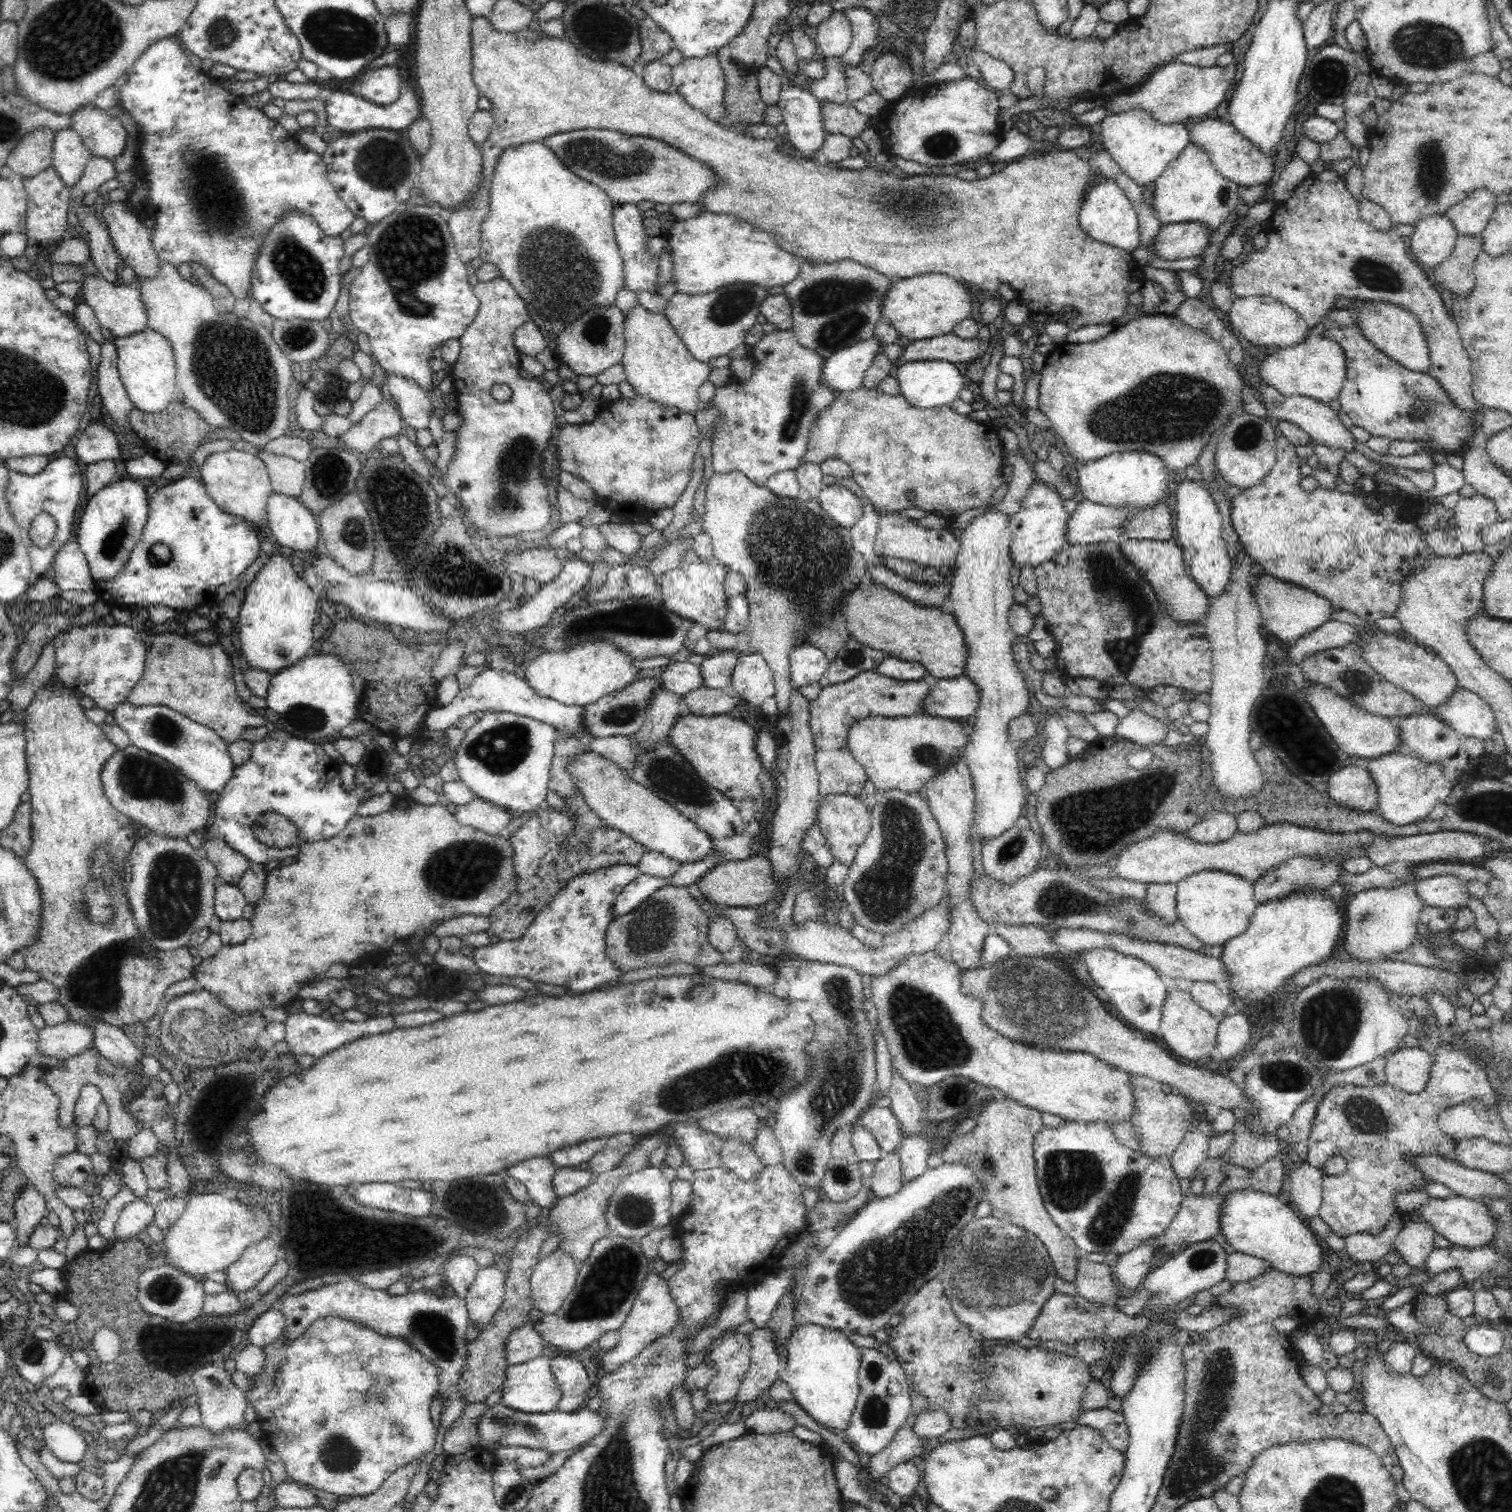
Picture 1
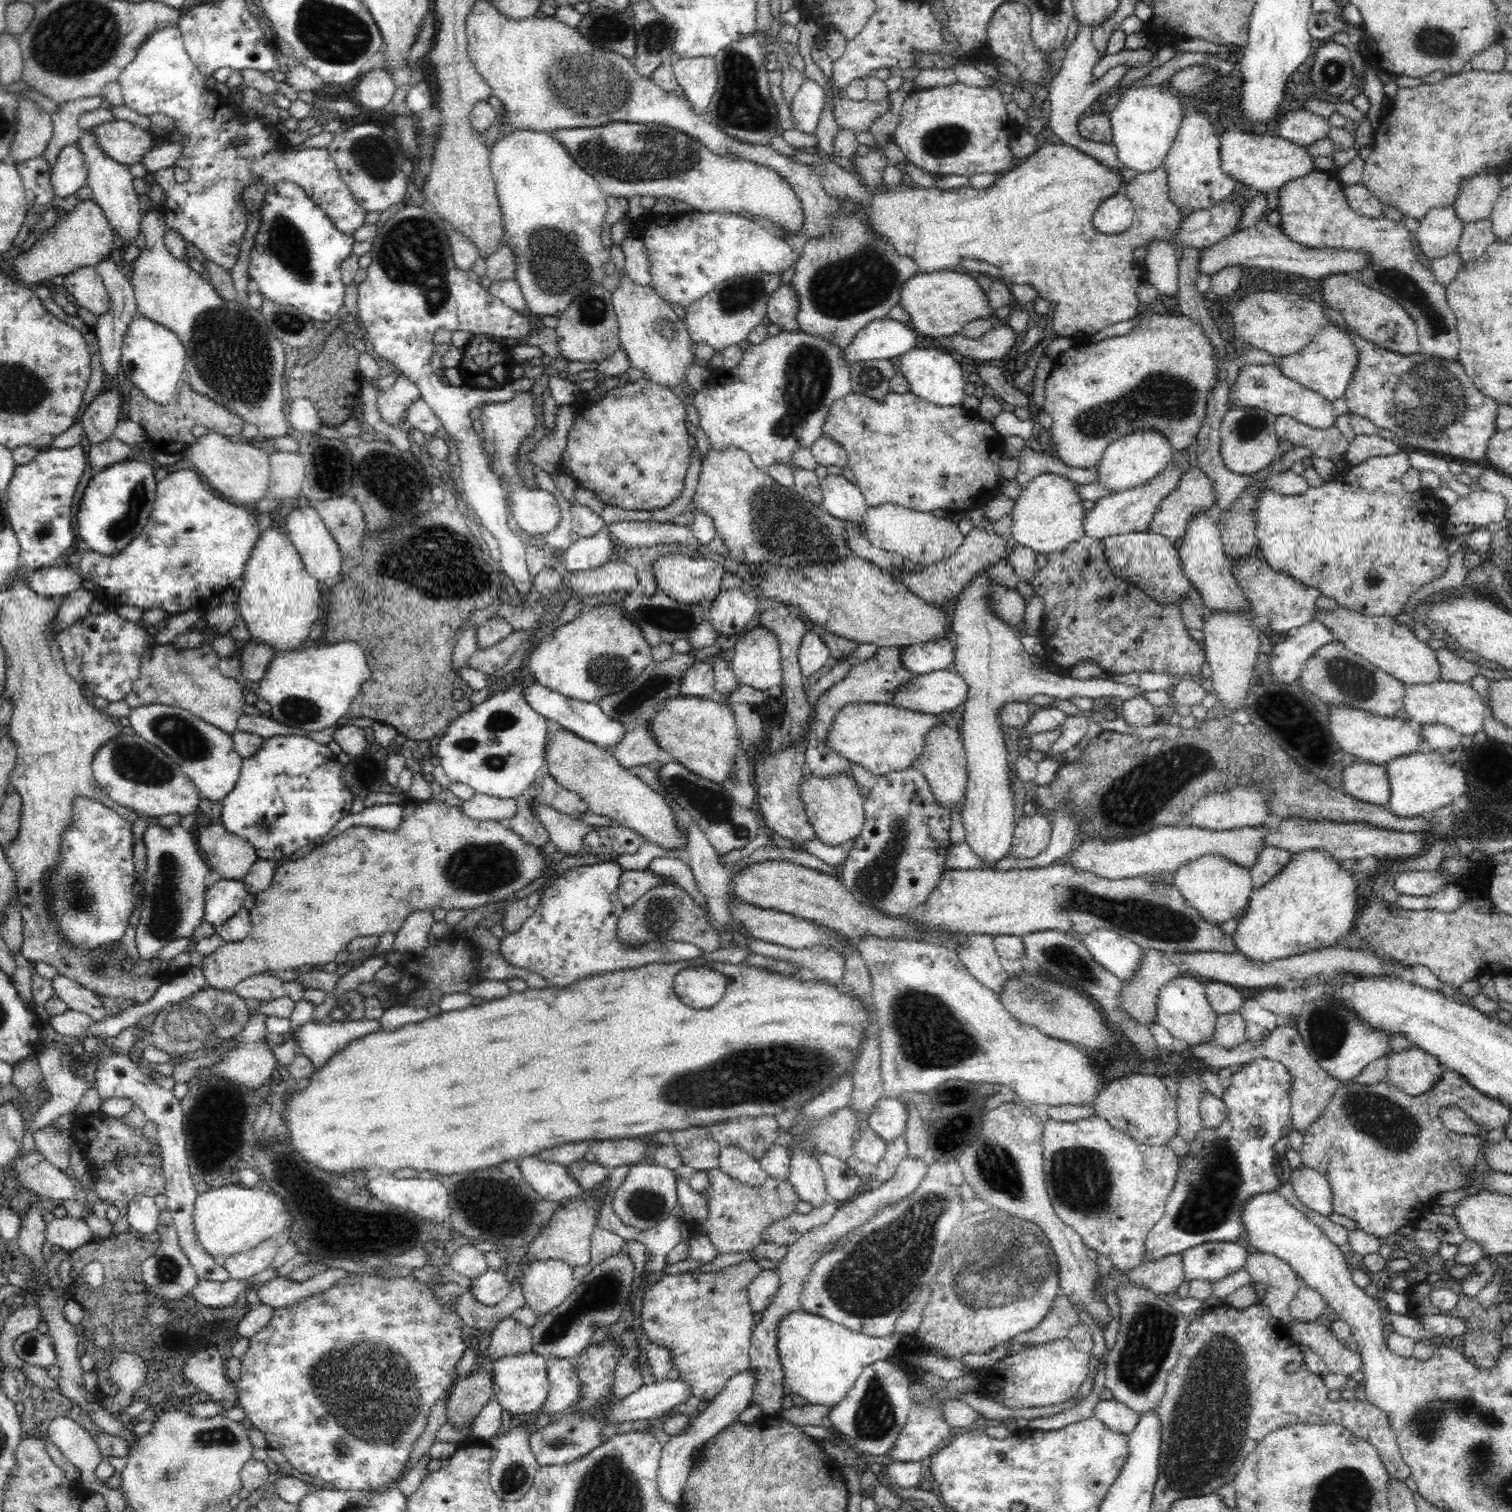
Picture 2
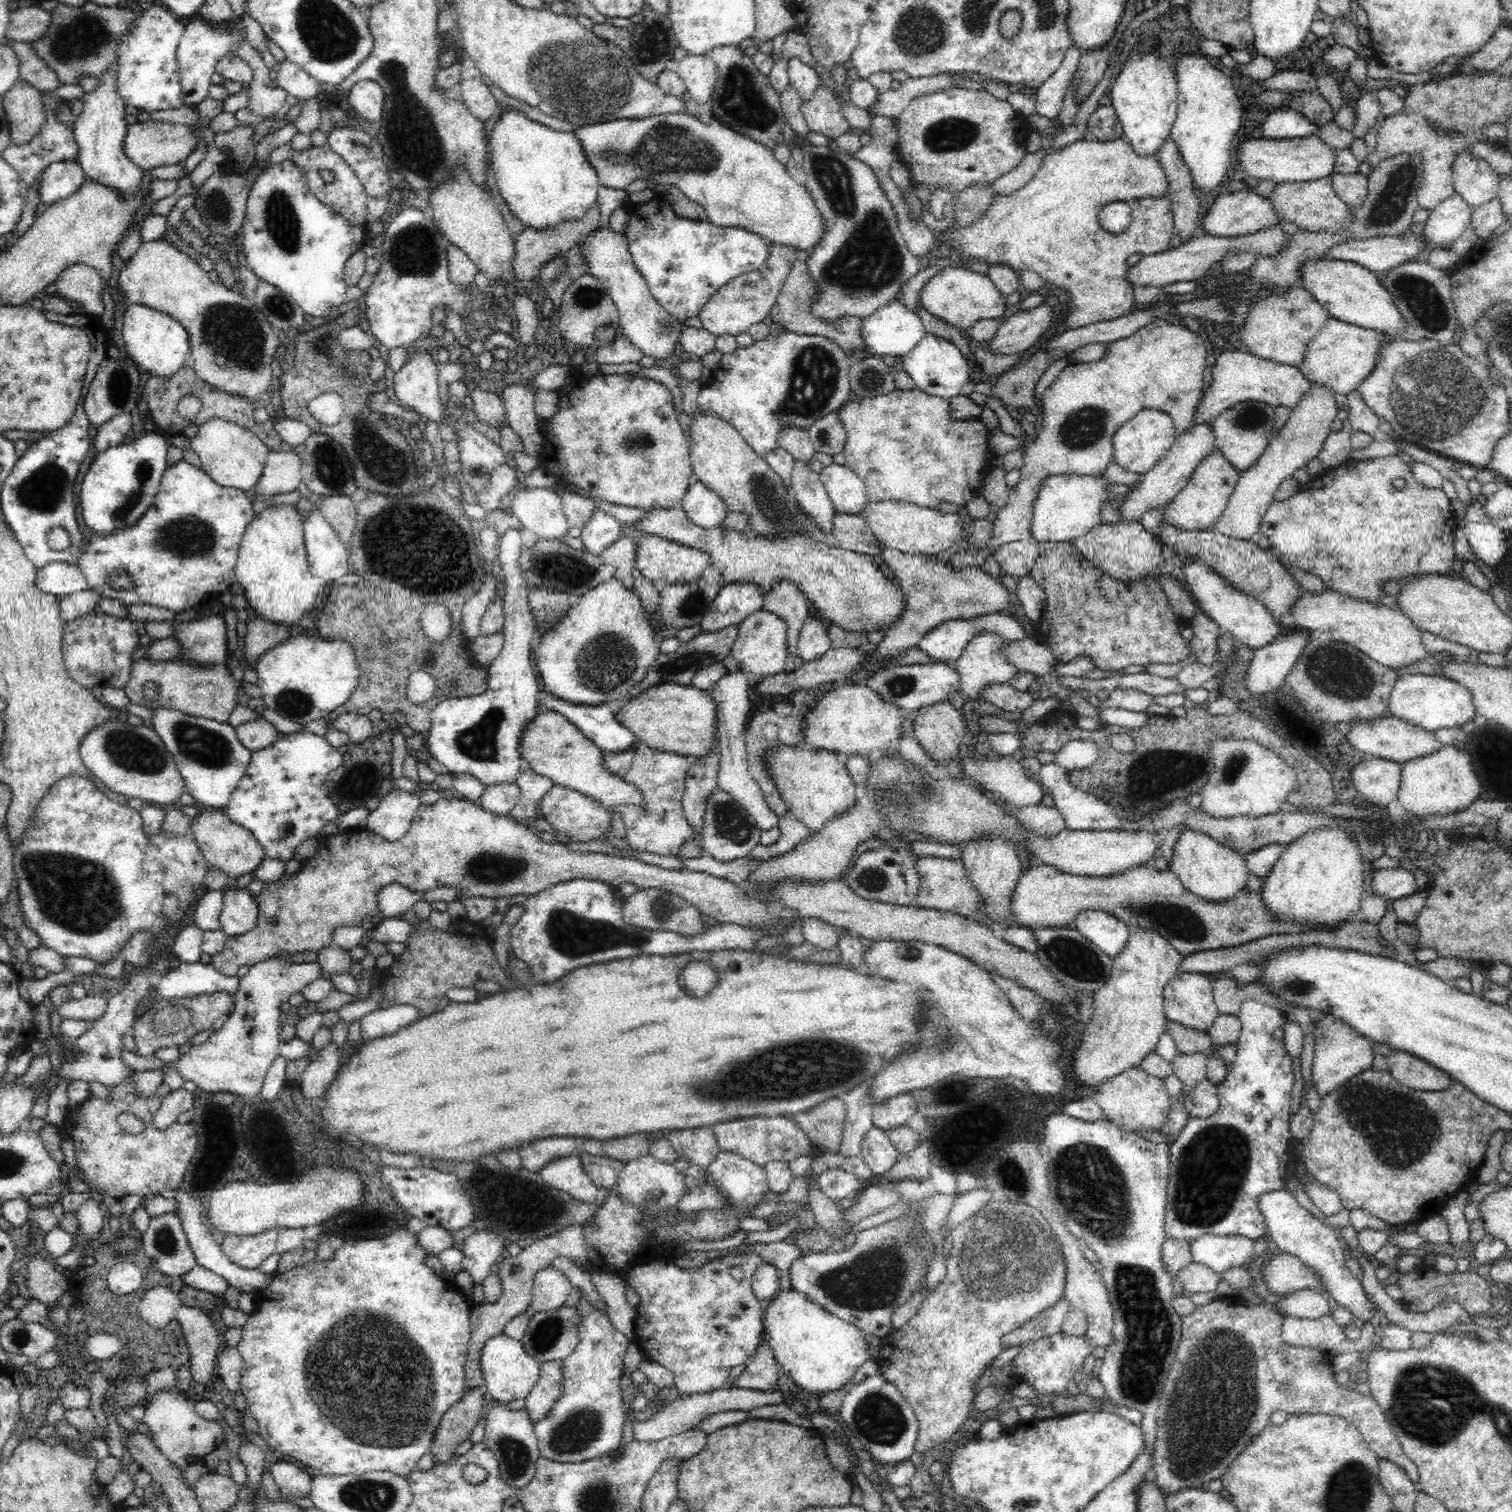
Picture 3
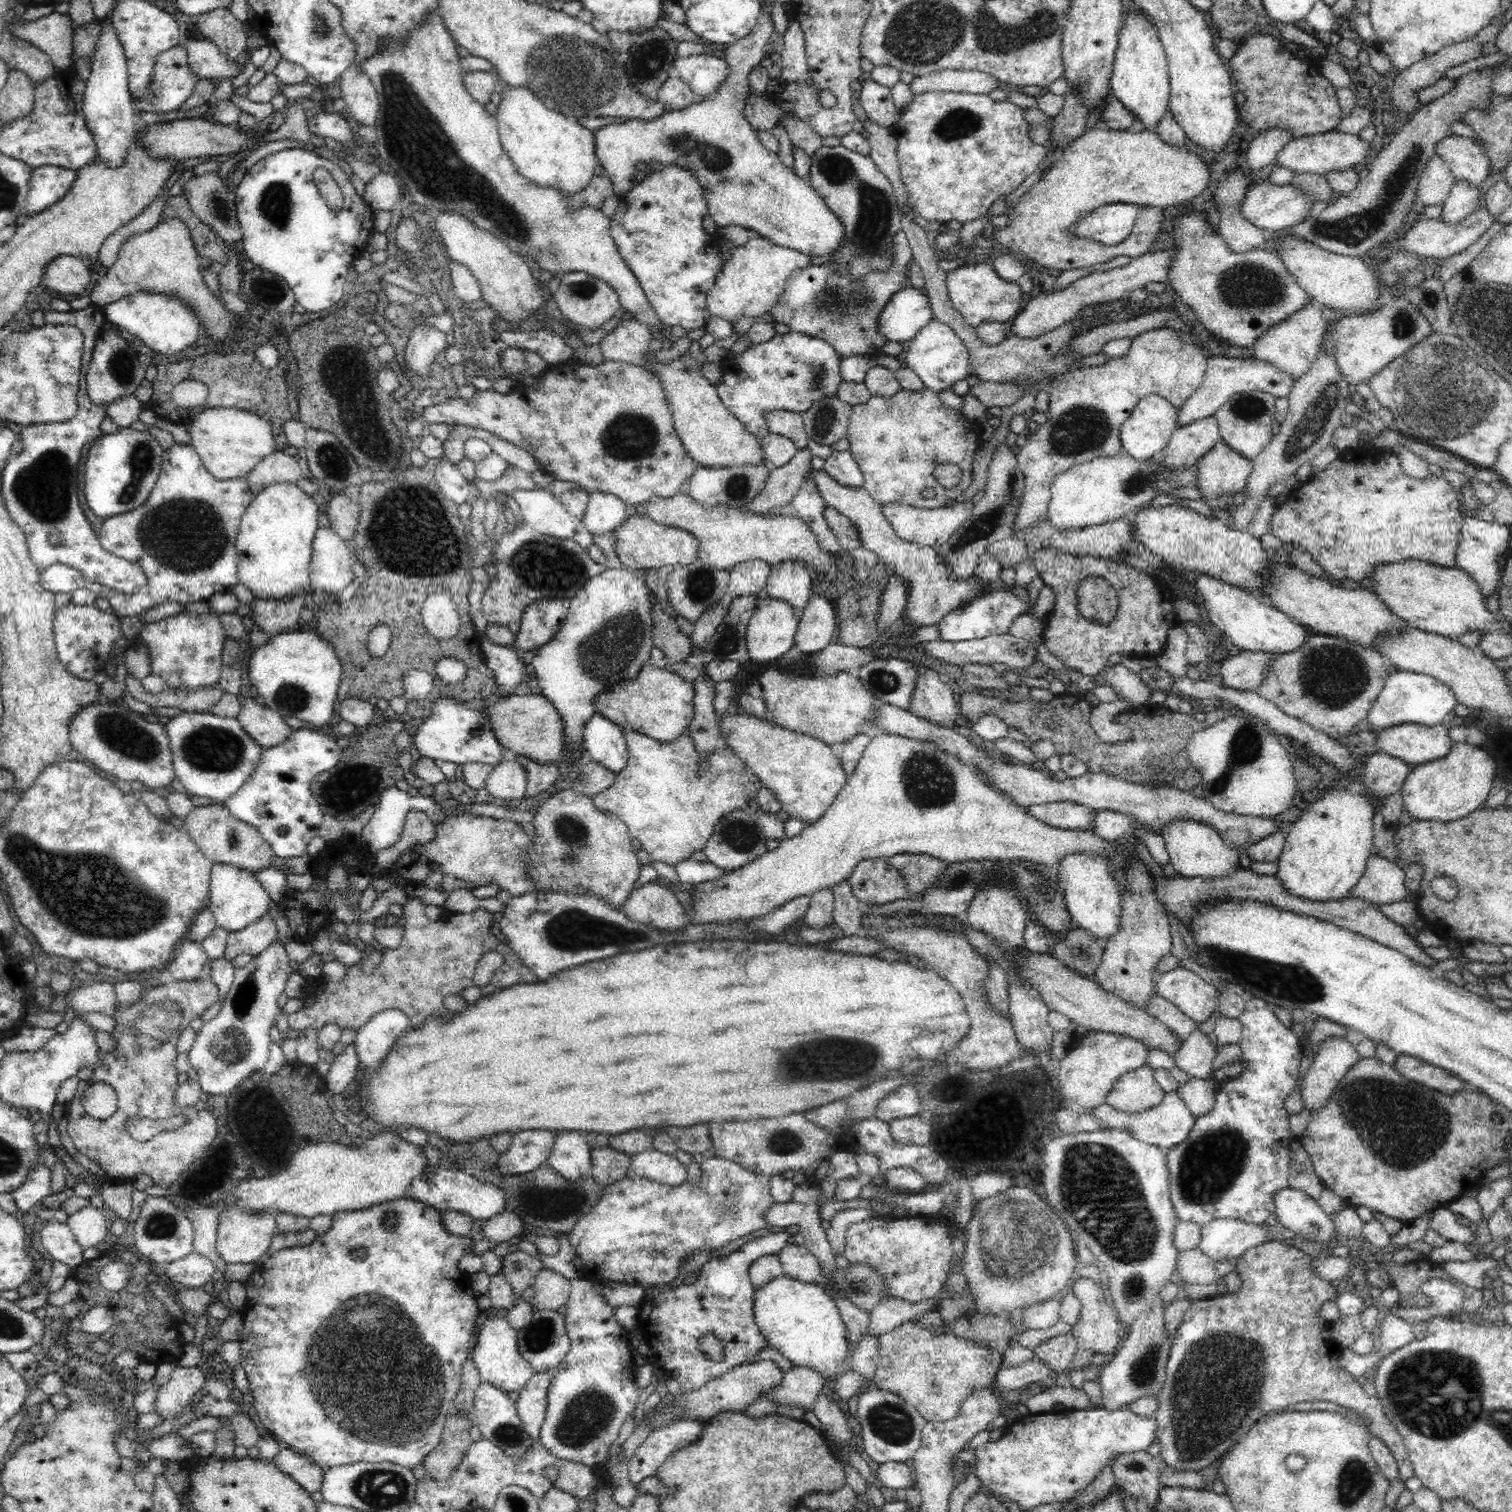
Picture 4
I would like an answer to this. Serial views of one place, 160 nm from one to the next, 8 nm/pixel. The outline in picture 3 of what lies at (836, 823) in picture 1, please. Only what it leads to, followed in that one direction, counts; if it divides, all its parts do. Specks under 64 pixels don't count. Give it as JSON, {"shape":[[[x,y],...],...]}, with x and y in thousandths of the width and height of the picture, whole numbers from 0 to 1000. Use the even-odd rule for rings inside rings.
{"shape":[[[517,493],[508,498],[506,504],[522,538],[531,544],[537,552],[542,551],[548,543],[555,540],[567,530],[564,515],[560,507],[556,506],[552,497],[546,495],[534,497]]]}

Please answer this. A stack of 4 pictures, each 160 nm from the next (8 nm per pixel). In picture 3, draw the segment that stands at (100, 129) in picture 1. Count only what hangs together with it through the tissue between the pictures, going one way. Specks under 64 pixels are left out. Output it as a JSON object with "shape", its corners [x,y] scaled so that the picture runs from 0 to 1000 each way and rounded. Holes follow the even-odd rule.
{"shape":[[[87,79],[83,82],[83,90],[81,94],[81,99],[82,99],[82,103],[94,112],[98,113],[106,109],[116,109],[118,106],[123,105],[130,98],[130,94],[127,88],[128,86],[128,85],[110,82],[110,81],[106,82],[101,80],[90,81]]]}

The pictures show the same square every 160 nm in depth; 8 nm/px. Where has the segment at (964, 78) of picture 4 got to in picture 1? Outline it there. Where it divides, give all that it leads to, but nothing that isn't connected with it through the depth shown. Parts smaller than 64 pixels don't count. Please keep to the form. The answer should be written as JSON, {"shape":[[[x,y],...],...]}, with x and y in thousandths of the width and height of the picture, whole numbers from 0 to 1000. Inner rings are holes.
{"shape":[[[562,67],[560,69],[543,69],[544,83],[549,89],[556,89],[561,91],[567,91],[573,85],[573,82],[576,79],[571,77]]]}

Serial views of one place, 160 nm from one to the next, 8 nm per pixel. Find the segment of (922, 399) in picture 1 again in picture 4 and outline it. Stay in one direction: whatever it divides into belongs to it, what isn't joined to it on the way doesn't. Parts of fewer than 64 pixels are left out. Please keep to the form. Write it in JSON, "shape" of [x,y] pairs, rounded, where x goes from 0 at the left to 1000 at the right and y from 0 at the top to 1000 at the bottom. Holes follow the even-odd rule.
{"shape":[[[616,212],[612,214],[607,221],[600,228],[599,243],[602,243],[611,255],[611,257],[620,259],[630,258],[630,255],[635,251],[639,251],[643,244],[641,242],[641,235],[635,223],[623,213]]]}

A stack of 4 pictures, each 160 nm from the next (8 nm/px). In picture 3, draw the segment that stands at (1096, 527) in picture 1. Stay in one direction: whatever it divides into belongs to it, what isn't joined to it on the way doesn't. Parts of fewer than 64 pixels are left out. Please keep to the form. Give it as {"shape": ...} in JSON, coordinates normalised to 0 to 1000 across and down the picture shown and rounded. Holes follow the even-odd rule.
{"shape":[[[800,280],[790,281],[788,284],[778,289],[775,296],[757,314],[755,314],[749,321],[746,321],[745,327],[737,332],[737,337],[741,339],[741,345],[751,345],[763,336],[767,336],[776,329],[786,319],[787,315],[794,304],[803,298],[803,288]]]}

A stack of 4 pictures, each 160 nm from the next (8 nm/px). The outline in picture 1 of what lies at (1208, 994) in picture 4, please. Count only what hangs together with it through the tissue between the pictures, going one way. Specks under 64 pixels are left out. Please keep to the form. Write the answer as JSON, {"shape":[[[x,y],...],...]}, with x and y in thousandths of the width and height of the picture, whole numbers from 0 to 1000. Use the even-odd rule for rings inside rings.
{"shape":[[[778,653],[776,656],[772,656],[771,663],[769,665],[769,677],[767,681],[767,686],[770,687],[771,692],[774,693],[780,701],[792,702],[801,700],[805,692],[806,675],[796,668],[788,660],[786,656]]]}

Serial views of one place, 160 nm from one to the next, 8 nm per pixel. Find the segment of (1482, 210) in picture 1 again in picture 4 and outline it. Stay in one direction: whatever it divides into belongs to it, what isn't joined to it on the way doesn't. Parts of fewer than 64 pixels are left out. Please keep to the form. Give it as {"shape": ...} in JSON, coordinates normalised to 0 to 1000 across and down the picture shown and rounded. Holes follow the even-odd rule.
{"shape":[[[958,89],[950,97],[949,100],[958,109],[962,121],[969,120],[978,124],[986,115],[985,106],[980,97],[970,91]]]}

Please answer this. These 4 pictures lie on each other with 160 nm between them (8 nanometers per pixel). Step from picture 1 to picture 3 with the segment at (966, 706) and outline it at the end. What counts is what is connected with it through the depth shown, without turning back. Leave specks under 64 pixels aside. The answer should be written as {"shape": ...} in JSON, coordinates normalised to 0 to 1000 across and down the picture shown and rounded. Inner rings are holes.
{"shape":[[[604,439],[595,440],[589,443],[582,444],[575,448],[573,454],[585,462],[585,464],[593,466],[601,471],[607,471],[612,466],[618,466],[627,464],[629,458],[635,458],[634,446],[630,439]]]}

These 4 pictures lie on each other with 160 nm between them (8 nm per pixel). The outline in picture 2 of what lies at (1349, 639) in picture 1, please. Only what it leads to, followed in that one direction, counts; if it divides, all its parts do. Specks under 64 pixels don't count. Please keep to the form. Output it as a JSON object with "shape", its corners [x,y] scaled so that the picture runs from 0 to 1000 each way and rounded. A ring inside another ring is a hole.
{"shape":[[[872,410],[862,413],[862,414],[853,419],[853,421],[851,421],[849,425],[845,425],[841,428],[841,431],[839,433],[840,441],[841,441],[841,445],[843,446],[843,448],[845,451],[849,451],[849,452],[858,452],[862,439],[868,435],[870,430],[873,430],[874,427],[881,425],[882,423],[882,419],[880,418],[880,416],[877,415],[877,413]]]}

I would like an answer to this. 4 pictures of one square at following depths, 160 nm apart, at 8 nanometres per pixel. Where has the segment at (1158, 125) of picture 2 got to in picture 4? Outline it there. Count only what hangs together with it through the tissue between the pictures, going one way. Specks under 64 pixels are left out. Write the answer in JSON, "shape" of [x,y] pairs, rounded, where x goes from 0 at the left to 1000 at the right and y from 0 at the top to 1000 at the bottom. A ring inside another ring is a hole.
{"shape":[[[745,10],[741,20],[733,55],[734,63],[738,65],[751,80],[755,82],[755,87],[765,88],[765,82],[774,73],[773,43],[769,28],[765,19],[755,10]]]}

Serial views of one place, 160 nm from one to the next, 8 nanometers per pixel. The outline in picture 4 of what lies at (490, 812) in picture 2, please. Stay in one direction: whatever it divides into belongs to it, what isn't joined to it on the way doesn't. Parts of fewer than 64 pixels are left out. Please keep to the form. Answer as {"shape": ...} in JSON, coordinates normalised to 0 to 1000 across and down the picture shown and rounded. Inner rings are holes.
{"shape":[[[333,503],[324,510],[321,521],[328,530],[343,530],[347,526],[348,510],[343,504]]]}

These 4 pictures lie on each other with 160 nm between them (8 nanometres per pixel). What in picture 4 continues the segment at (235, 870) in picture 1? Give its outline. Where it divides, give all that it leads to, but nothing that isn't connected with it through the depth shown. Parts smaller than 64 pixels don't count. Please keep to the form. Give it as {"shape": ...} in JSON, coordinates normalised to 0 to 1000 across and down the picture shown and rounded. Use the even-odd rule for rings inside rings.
{"shape":[[[148,532],[129,534],[123,540],[120,547],[124,550],[126,554],[142,572],[152,571],[168,578],[177,573],[181,569],[181,563],[173,554],[171,548],[164,544],[156,542]]]}

